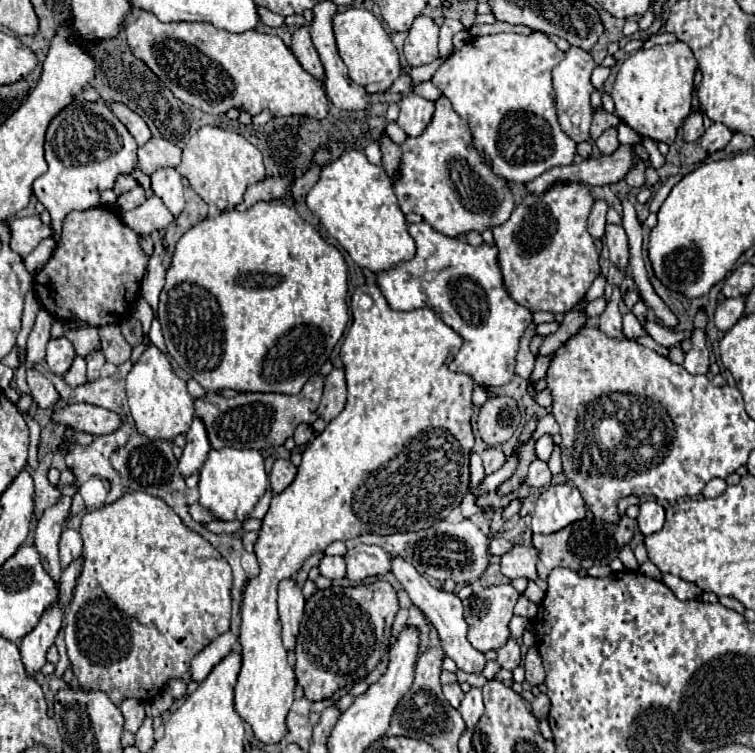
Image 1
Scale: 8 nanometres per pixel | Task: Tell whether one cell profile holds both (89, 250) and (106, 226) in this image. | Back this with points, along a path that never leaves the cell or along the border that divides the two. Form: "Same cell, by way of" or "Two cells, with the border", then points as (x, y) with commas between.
Same cell, by way of (96, 236)

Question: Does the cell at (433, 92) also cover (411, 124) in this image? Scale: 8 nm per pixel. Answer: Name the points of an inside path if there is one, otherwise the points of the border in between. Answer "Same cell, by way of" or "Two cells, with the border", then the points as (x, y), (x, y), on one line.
Two cells, with the border (412, 91), (414, 94), (422, 96), (422, 98), (426, 98), (426, 100), (434, 101)

